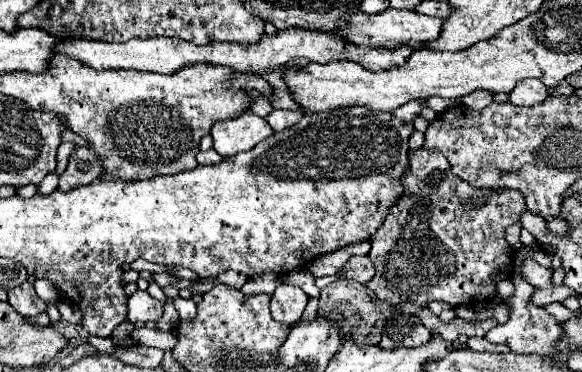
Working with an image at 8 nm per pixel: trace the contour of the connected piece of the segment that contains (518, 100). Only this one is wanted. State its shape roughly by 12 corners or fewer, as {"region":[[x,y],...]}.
{"region":[[521,80],[509,92],[515,106],[541,104],[549,90],[541,80]]}

